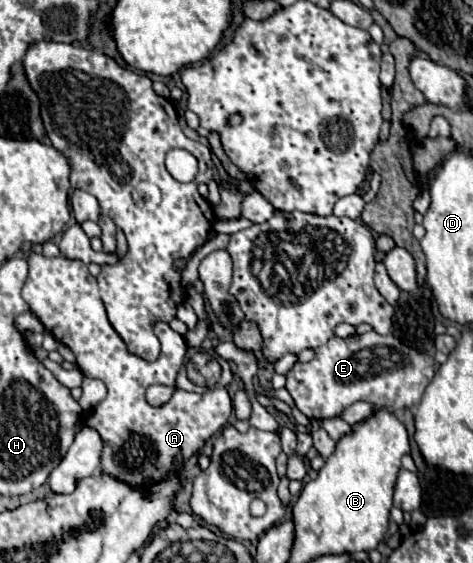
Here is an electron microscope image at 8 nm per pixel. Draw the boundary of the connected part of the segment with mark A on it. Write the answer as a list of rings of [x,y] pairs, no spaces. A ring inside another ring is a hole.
[[[31,252],[27,262],[29,278],[23,286],[23,300],[41,324],[49,328],[59,342],[73,350],[81,372],[107,384],[107,398],[85,416],[85,422],[89,422],[89,426],[105,438],[101,472],[113,474],[133,486],[159,482],[171,472],[181,472],[183,462],[227,424],[233,412],[227,390],[217,388],[203,394],[193,394],[175,386],[177,372],[185,360],[187,344],[185,338],[171,330],[165,322],[155,324],[155,334],[161,342],[161,356],[155,362],[145,362],[129,354],[123,340],[107,320],[97,280],[89,274],[81,260],[63,256],[45,258],[43,254]],[[153,384],[175,388],[171,400],[159,408],[149,406],[145,400],[145,392]]]

